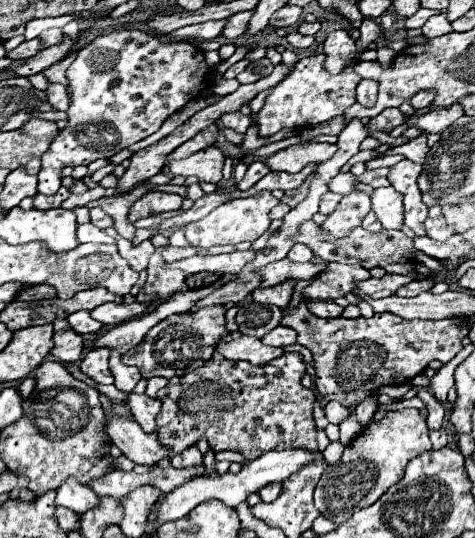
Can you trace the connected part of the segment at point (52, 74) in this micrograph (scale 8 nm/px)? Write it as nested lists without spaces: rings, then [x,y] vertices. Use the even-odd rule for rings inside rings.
[[[70,55],[68,57],[64,57],[62,61],[58,61],[58,63],[54,63],[52,67],[48,67],[46,71],[42,71],[44,75],[46,75],[46,79],[50,81],[50,83],[68,83],[68,77],[66,77],[66,69],[68,69],[68,65],[72,63],[72,59],[70,59]]]

